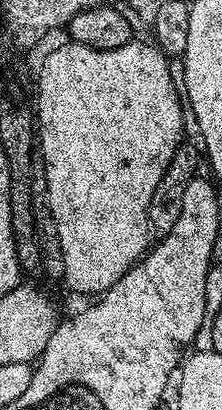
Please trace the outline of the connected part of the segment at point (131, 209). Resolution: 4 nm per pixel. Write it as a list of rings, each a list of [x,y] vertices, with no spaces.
[[[132,41],[121,45],[121,49],[109,49],[98,51],[89,49],[80,43],[64,42],[64,47],[51,51],[43,68],[39,71],[39,103],[37,101],[37,147],[43,154],[44,173],[47,175],[46,203],[51,208],[53,221],[57,225],[57,233],[60,234],[61,253],[64,255],[65,283],[75,291],[90,297],[102,296],[123,276],[134,263],[139,262],[148,250],[147,235],[149,236],[149,224],[147,210],[149,201],[153,201],[153,189],[161,181],[161,177],[169,169],[173,161],[173,153],[177,153],[180,143],[184,142],[183,135],[183,111],[185,115],[185,103],[181,98],[177,79],[171,76],[171,67],[168,56],[164,55],[154,42],[138,43]]]

